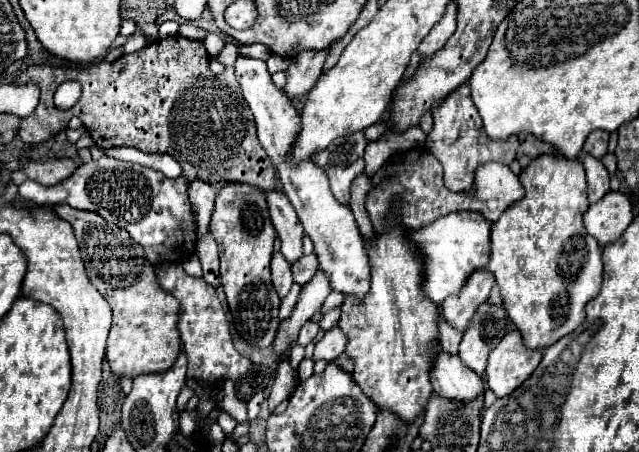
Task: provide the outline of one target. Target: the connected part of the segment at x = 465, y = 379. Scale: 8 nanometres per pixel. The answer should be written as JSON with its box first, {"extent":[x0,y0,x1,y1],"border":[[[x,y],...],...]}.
{"extent":[430,343,484,401],"border":[[[440,343],[436,351],[438,353],[430,369],[430,381],[438,395],[456,401],[474,401],[478,395],[484,393],[480,375],[468,369],[458,355],[446,353]]]}

